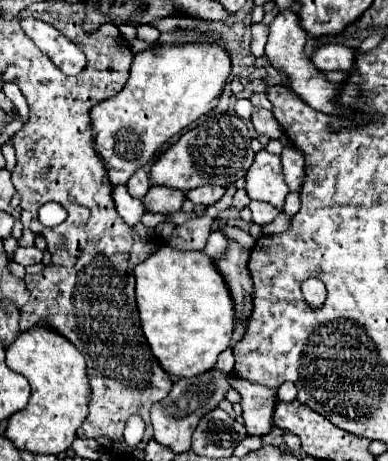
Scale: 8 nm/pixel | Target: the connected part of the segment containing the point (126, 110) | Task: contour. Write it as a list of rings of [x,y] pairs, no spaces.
[[[161,43],[161,45],[157,45],[155,49],[137,53],[135,59],[133,59],[133,63],[131,63],[131,75],[129,75],[127,85],[123,87],[123,91],[117,93],[115,97],[107,99],[107,101],[101,101],[101,103],[95,105],[95,107],[91,109],[91,113],[89,113],[89,115],[91,115],[91,127],[93,127],[93,133],[95,133],[95,149],[97,149],[97,153],[101,155],[101,159],[103,159],[103,163],[105,163],[105,169],[107,169],[107,173],[109,173],[111,183],[113,183],[113,185],[125,185],[125,183],[129,181],[129,177],[131,177],[137,169],[147,167],[147,165],[155,159],[155,155],[157,155],[157,151],[161,149],[163,143],[167,143],[173,135],[177,135],[177,133],[179,133],[181,129],[185,129],[189,123],[193,123],[193,121],[197,121],[199,117],[203,117],[203,115],[207,115],[209,111],[213,111],[213,109],[217,107],[219,99],[221,99],[221,93],[223,93],[223,89],[225,89],[225,83],[227,83],[229,75],[231,75],[231,61],[229,61],[227,51],[225,51],[223,47],[219,47],[219,45],[209,45],[209,43],[185,43],[185,45]]]

